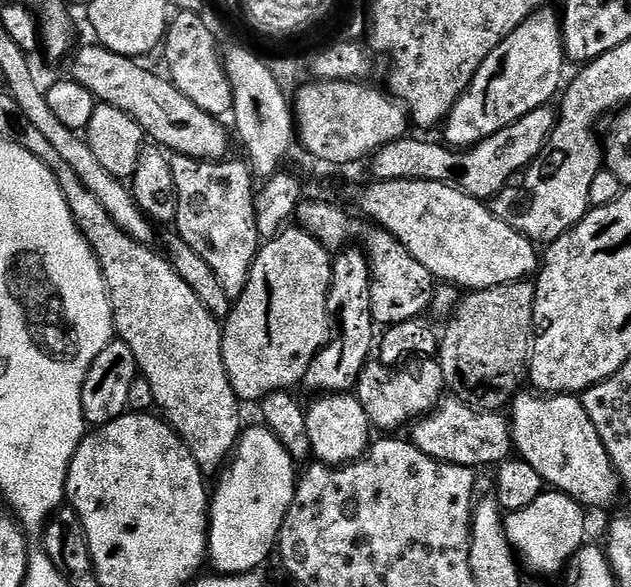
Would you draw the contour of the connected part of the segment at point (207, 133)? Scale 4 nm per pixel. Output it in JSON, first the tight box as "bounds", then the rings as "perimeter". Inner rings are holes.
{"bounds":[68,46,231,162],"perimeter":[[[101,46],[93,47],[79,47],[73,53],[68,76],[90,91],[98,104],[107,104],[131,116],[142,127],[143,133],[167,153],[215,162],[229,153],[226,151],[230,148],[231,133],[228,128],[226,133],[222,125],[225,123],[219,117],[200,110],[200,106],[184,98],[184,94],[180,94],[180,90],[176,90],[165,75],[149,72],[142,65],[145,63]]]}

